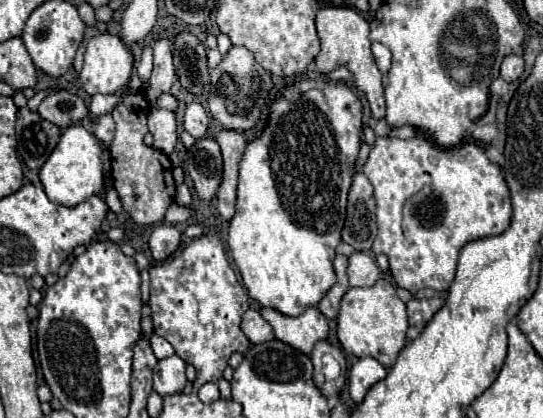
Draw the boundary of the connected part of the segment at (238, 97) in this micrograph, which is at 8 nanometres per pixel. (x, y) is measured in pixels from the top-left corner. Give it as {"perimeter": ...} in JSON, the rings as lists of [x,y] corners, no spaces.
{"perimeter":[[[232,45],[228,53],[222,57],[222,61],[210,71],[208,109],[222,127],[246,131],[256,125],[256,121],[262,115],[262,109],[274,97],[272,93],[274,93],[274,85],[272,85],[270,73],[260,63],[256,63],[254,55],[246,47]]]}

